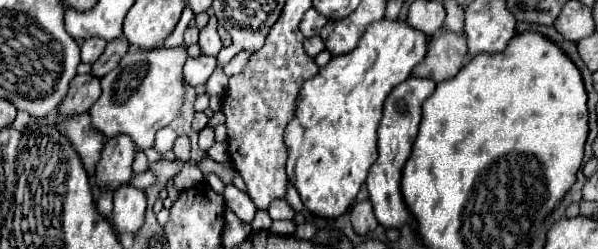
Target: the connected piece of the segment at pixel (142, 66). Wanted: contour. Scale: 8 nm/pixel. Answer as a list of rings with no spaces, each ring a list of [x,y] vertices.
[[[185,45],[177,49],[153,49],[137,51],[129,49],[119,61],[119,67],[101,77],[101,97],[91,107],[91,127],[103,135],[103,143],[117,135],[127,135],[137,149],[153,147],[155,133],[169,125],[183,105],[183,65],[187,59]]]

